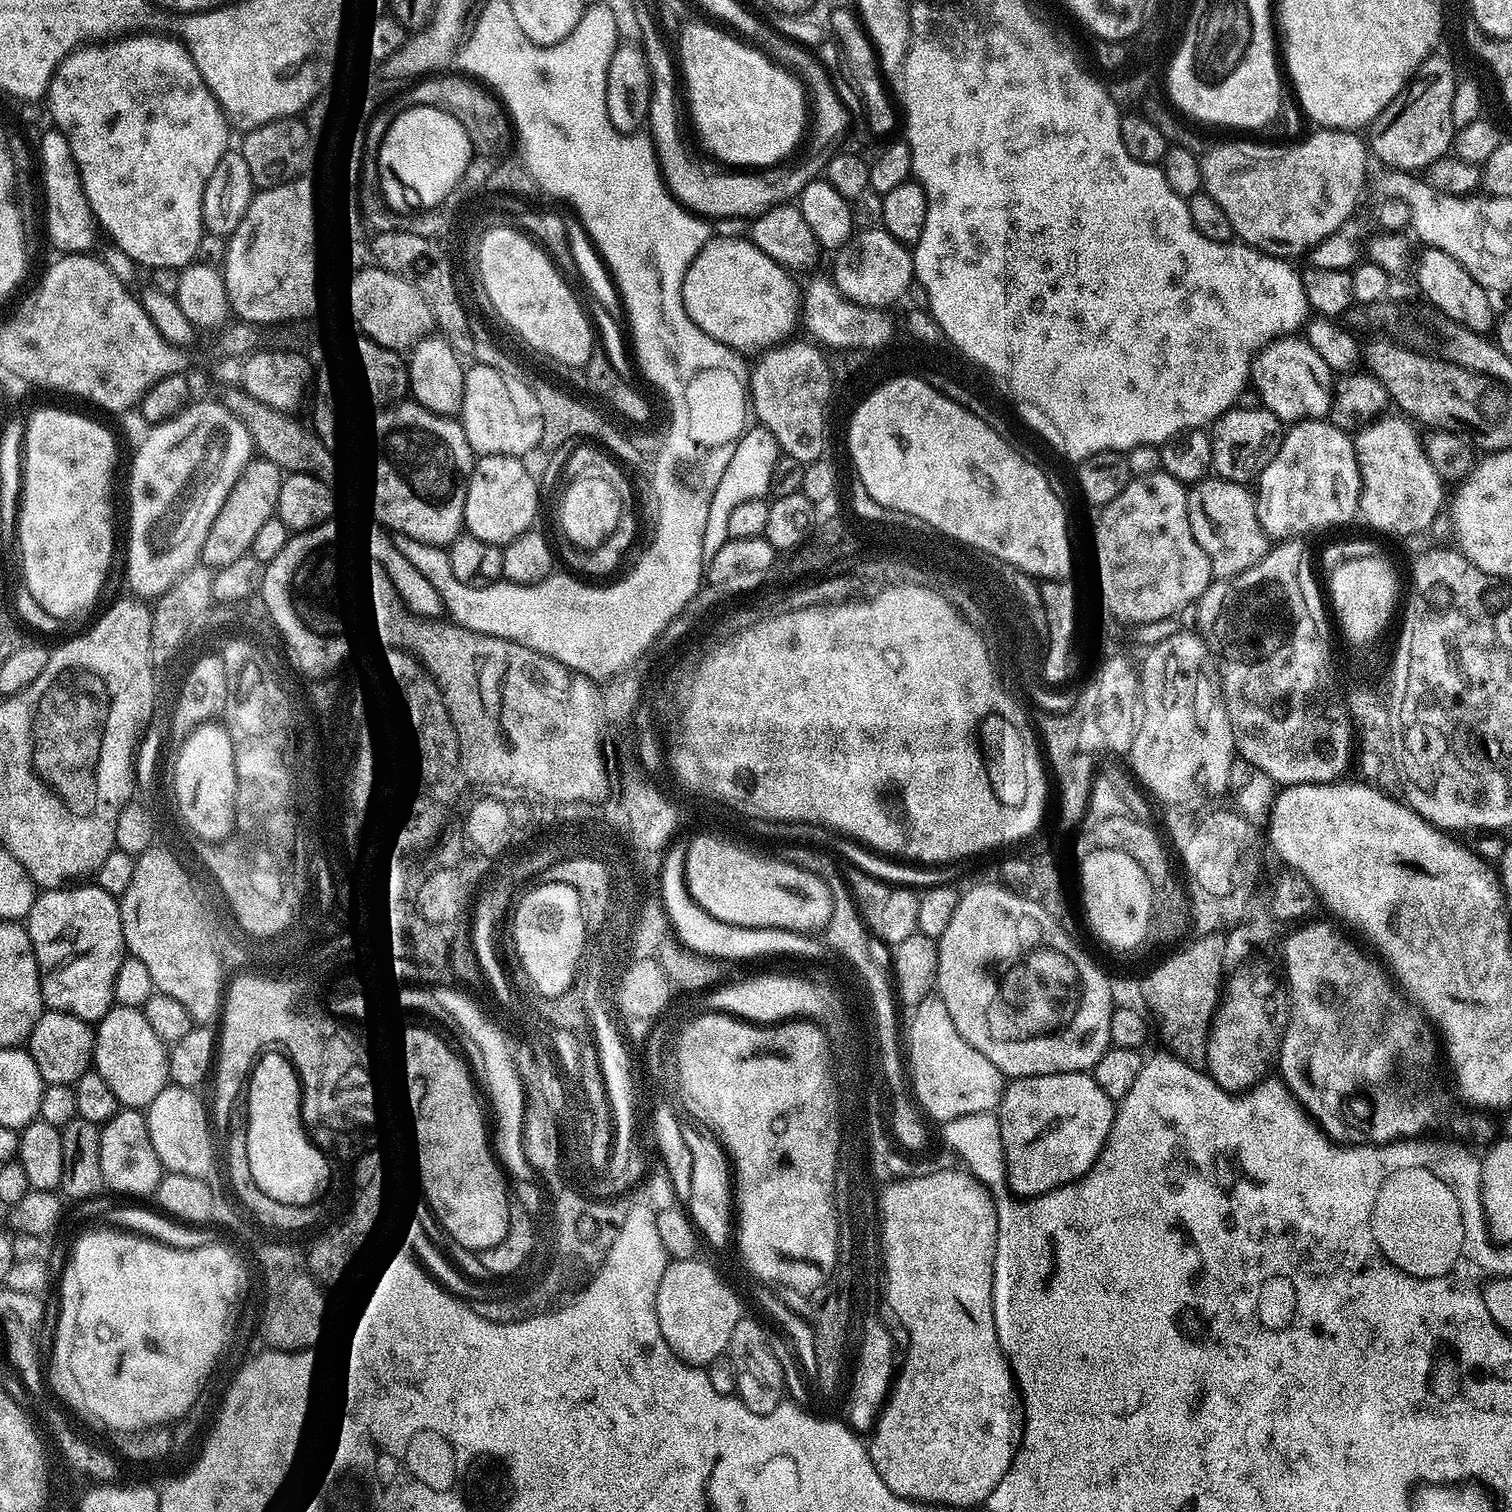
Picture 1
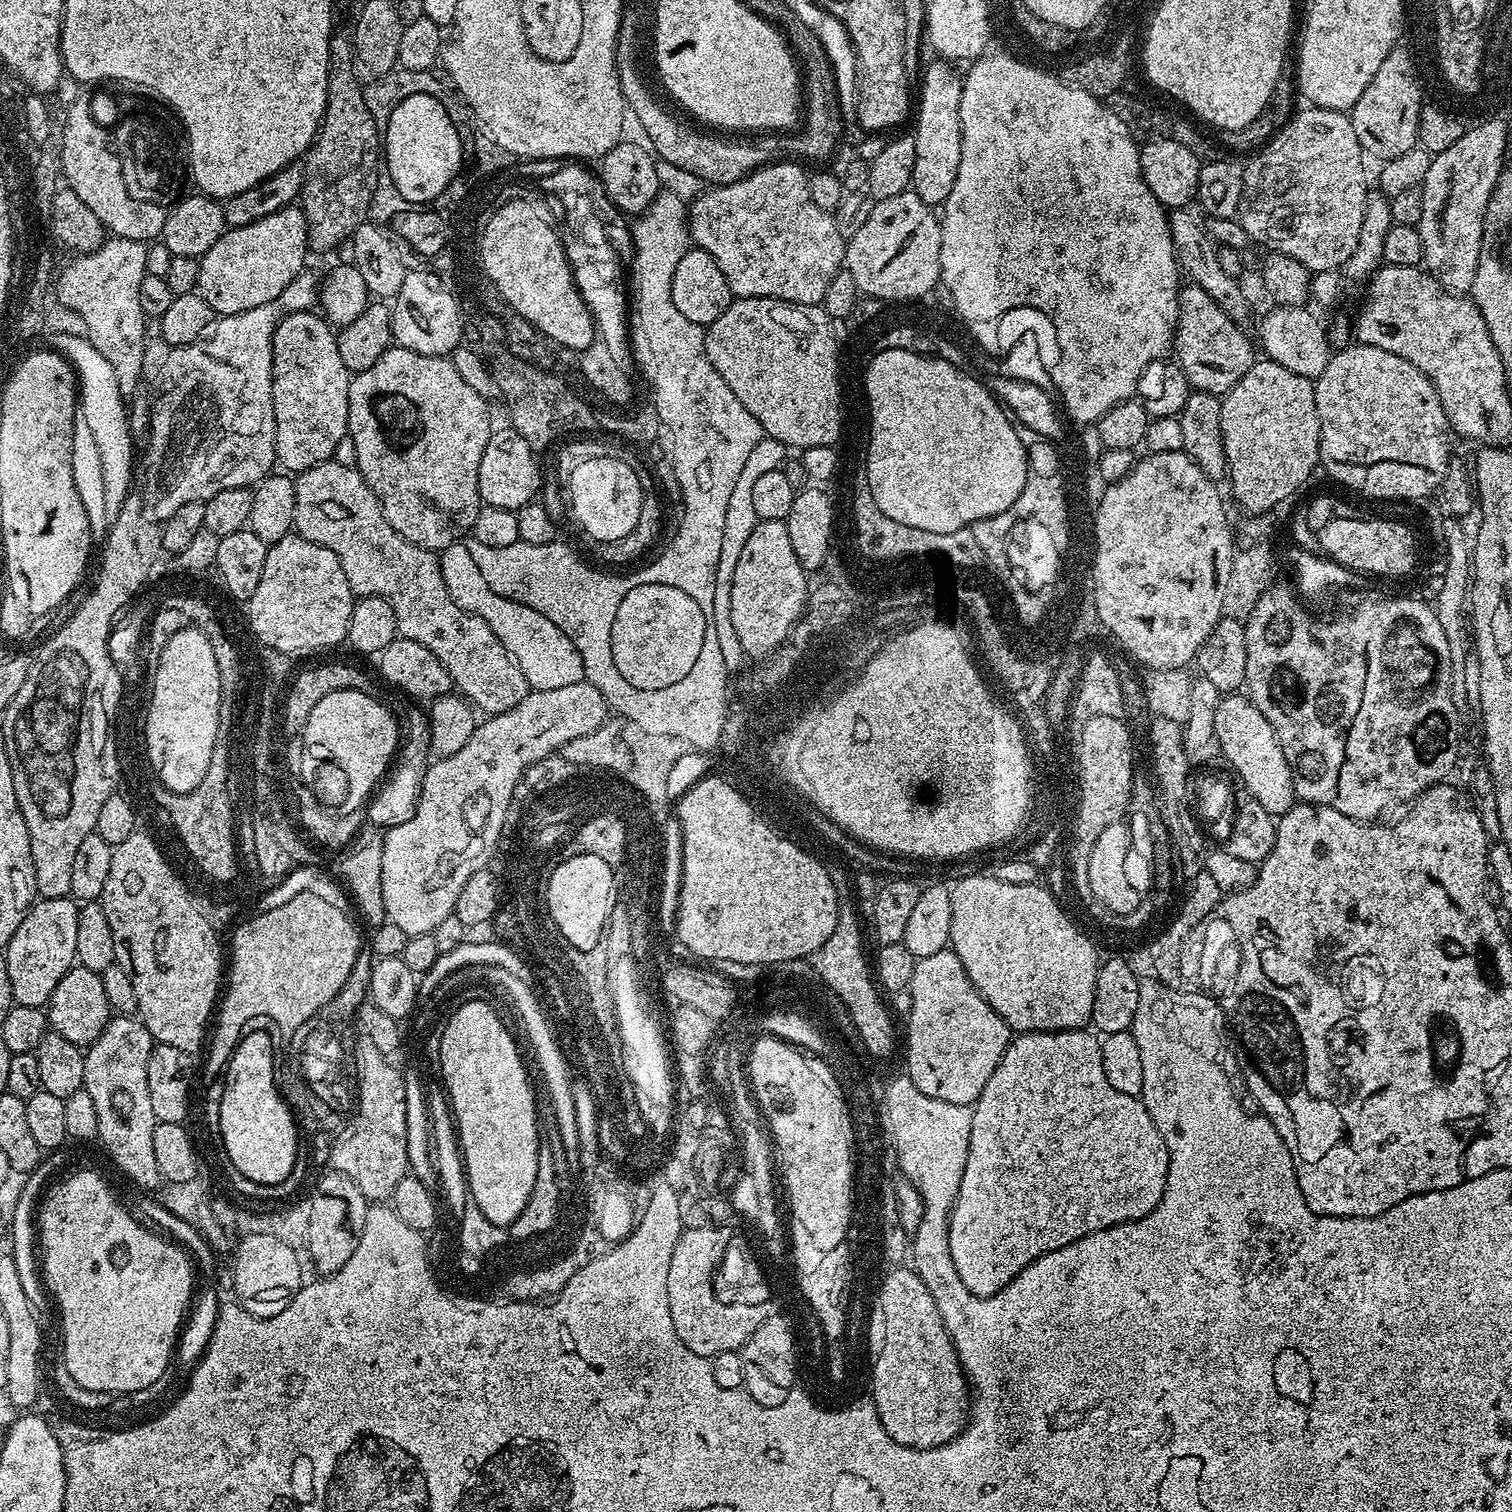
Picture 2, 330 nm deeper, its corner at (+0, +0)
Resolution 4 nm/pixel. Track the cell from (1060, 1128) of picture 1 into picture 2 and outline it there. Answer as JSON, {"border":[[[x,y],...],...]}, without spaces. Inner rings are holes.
{"border":[[[1091,1031],[1022,1032],[1013,1035],[994,1074],[990,1074],[990,1082],[986,1082],[982,1094],[972,1108],[968,1157],[962,1170],[962,1180],[958,1186],[956,1200],[952,1203],[948,1218],[948,1250],[954,1270],[958,1272],[958,1278],[964,1283],[966,1290],[970,1290],[976,1296],[992,1296],[996,1292],[1001,1292],[1024,1267],[1042,1254],[1058,1250],[1091,1232],[1115,1224],[1125,1224],[1150,1214],[1150,1210],[1154,1210],[1154,1206],[1158,1206],[1162,1198],[1166,1188],[1167,1173],[1166,1142],[1162,1142],[1162,1134],[1158,1134],[1158,1126],[1154,1126],[1154,1118],[1150,1118],[1143,1099],[1122,1094],[1119,1090],[1114,1090],[1114,1086],[1110,1086],[1106,1078],[1106,1070],[1102,1070],[1100,1040]]]}

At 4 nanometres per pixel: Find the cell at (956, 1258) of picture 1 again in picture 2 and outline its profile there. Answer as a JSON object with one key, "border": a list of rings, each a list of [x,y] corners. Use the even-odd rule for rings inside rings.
{"border":[[[911,1267],[896,1268],[893,1272],[885,1274],[884,1281],[881,1282],[880,1289],[876,1292],[876,1301],[872,1304],[872,1317],[868,1320],[868,1350],[866,1346],[866,1352],[867,1355],[868,1352],[872,1355],[872,1388],[870,1387],[870,1397],[878,1418],[886,1430],[886,1434],[890,1434],[890,1438],[894,1438],[894,1442],[898,1442],[907,1448],[937,1448],[943,1444],[948,1444],[955,1436],[959,1436],[964,1431],[966,1427],[966,1413],[970,1408],[970,1381],[964,1368],[960,1365],[956,1347],[952,1345],[952,1339],[949,1338],[946,1326],[938,1314],[938,1306],[934,1306],[934,1298],[930,1298],[930,1290],[922,1282],[919,1274]]]}

